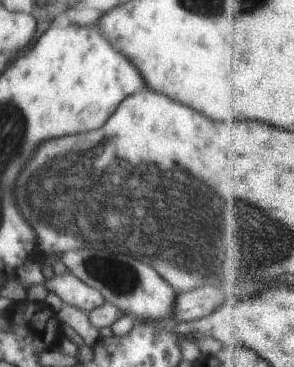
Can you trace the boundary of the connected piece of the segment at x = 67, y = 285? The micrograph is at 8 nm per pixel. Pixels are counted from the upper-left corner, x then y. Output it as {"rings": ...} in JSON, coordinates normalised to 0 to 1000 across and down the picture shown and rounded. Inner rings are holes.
{"rings":[[[235,738],[184,749],[146,768],[163,796],[201,807],[231,831],[276,842],[282,850],[310,850],[320,839],[354,834],[361,817],[293,768],[269,763]]]}

